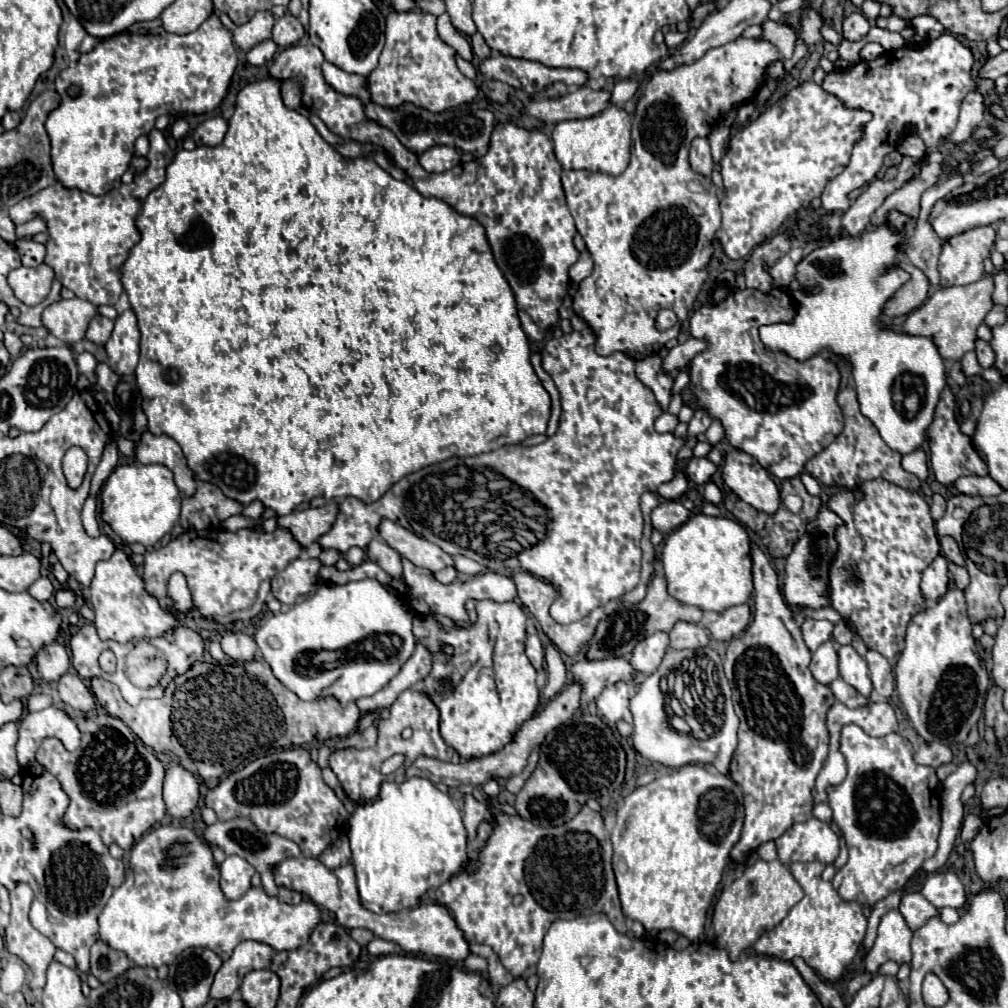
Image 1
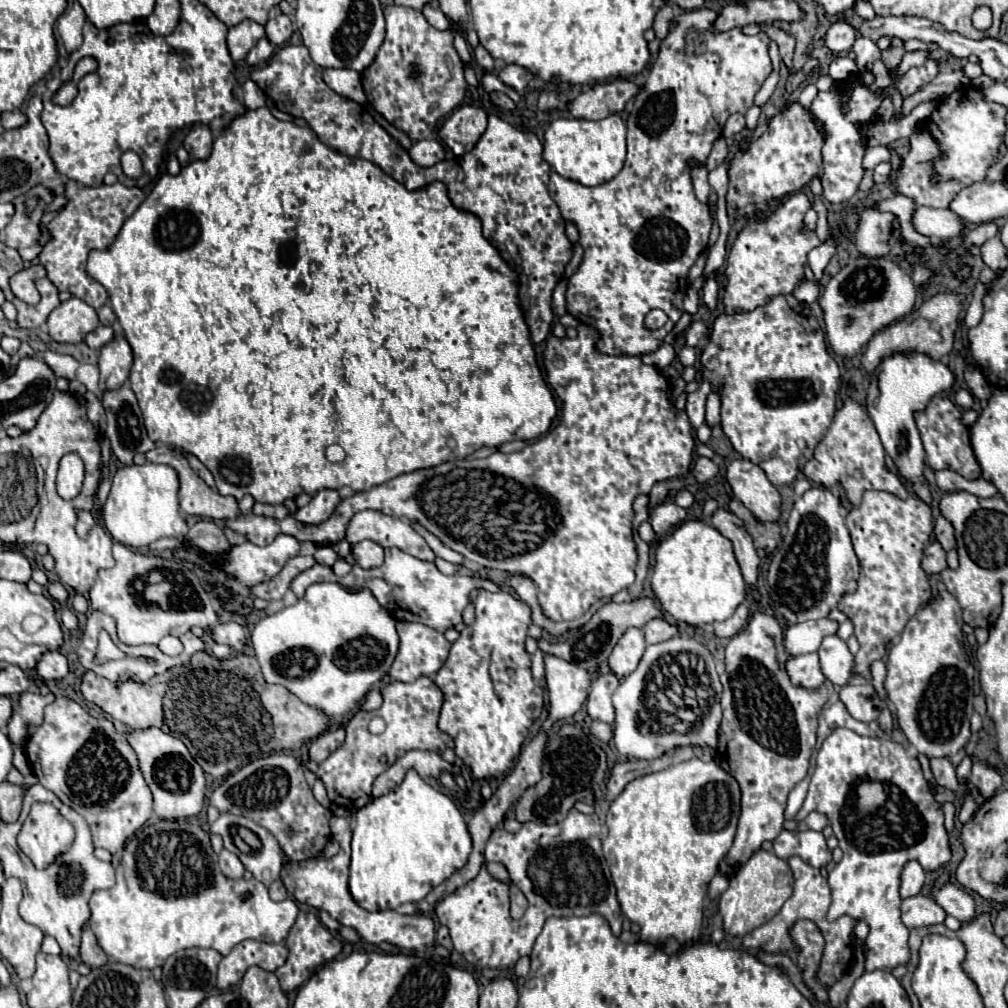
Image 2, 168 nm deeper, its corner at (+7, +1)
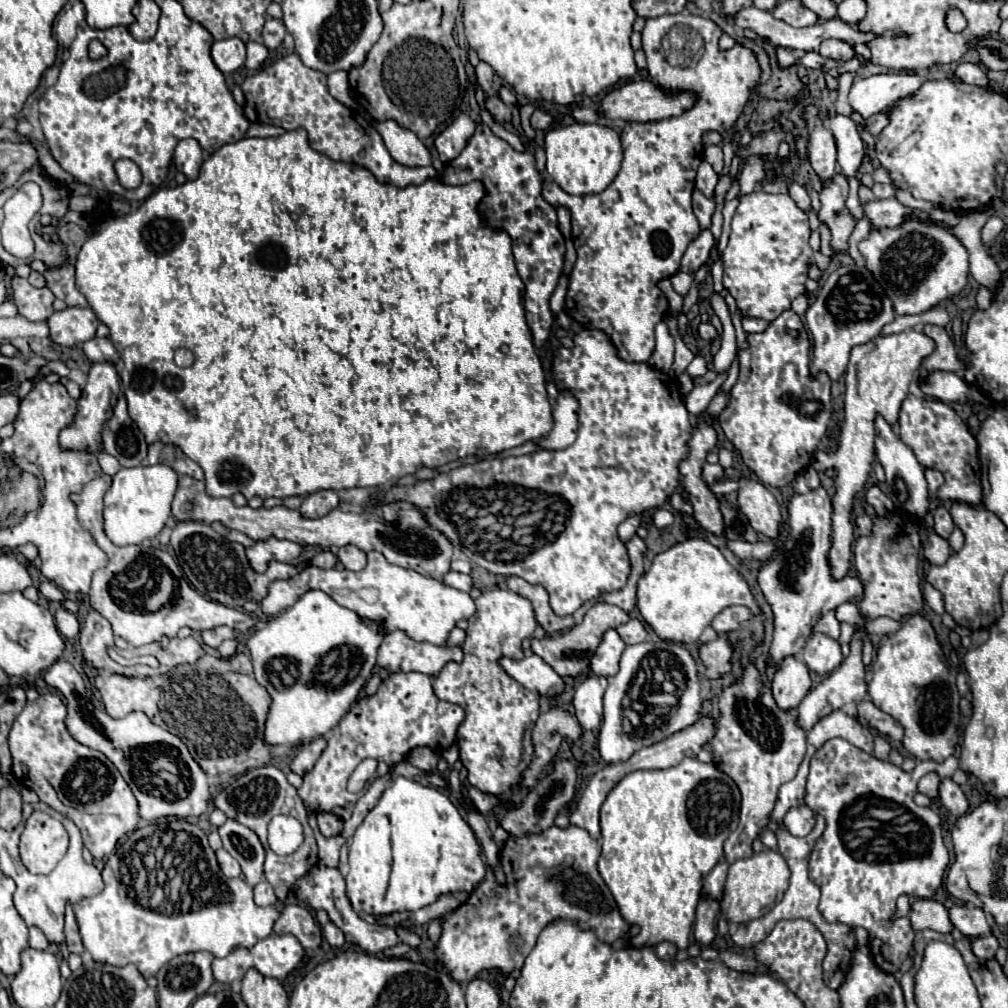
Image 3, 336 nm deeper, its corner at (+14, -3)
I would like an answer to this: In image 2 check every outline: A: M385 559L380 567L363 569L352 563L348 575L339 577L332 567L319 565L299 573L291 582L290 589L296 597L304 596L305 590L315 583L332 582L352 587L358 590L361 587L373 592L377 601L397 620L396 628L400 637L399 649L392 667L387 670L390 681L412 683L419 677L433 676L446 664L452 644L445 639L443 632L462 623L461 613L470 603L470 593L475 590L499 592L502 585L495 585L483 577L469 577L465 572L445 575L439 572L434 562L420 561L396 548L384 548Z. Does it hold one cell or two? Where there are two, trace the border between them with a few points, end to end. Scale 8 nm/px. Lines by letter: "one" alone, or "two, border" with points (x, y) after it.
A: two, border (397, 620), (423, 622), (442, 632)

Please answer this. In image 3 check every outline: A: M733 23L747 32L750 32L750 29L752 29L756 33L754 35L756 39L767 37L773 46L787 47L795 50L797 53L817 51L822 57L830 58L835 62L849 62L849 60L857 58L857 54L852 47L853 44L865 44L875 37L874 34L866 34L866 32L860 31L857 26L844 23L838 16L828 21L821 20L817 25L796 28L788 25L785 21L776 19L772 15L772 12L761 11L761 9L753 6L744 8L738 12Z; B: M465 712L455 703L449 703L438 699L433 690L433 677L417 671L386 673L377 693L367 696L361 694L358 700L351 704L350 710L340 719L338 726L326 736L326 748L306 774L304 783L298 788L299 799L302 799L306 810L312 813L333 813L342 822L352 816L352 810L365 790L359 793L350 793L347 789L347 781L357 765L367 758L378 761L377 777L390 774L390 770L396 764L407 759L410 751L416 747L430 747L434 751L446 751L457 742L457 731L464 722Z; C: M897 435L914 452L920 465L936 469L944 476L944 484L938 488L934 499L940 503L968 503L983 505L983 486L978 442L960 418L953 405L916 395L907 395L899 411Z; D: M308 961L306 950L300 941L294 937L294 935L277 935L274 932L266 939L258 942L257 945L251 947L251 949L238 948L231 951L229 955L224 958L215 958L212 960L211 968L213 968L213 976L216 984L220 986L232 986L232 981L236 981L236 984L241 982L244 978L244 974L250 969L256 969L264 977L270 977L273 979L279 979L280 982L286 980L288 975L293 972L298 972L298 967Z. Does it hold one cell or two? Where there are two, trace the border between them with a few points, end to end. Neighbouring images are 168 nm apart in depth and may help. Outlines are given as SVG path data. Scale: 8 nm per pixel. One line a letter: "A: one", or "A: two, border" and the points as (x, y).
A: two, border (852, 45), (840, 38), (830, 37), (826, 38), (819, 45), (817, 51)
B: one
C: one
D: one

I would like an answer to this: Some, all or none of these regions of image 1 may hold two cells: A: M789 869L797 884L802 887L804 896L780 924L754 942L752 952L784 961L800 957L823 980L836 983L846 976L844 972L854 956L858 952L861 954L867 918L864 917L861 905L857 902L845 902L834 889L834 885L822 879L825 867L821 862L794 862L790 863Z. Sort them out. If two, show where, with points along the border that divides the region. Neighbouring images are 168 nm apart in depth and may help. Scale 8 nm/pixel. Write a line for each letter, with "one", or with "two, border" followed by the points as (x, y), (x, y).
A: one

